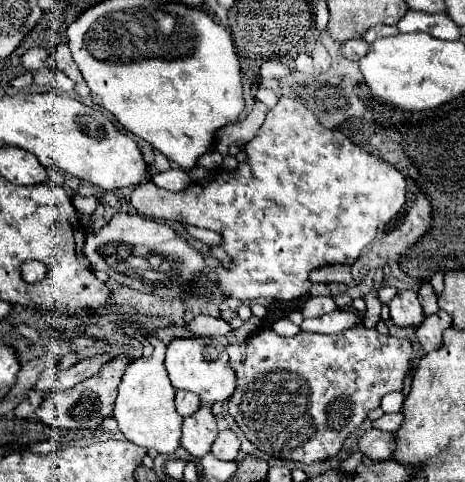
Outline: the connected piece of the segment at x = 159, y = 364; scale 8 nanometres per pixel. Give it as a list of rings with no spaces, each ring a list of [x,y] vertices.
[[[129,319],[127,325],[135,331],[139,331],[151,345],[153,345],[153,355],[151,357],[139,357],[135,359],[123,373],[123,379],[119,383],[119,393],[115,401],[115,419],[119,423],[121,433],[135,445],[145,447],[145,449],[157,449],[159,453],[175,453],[181,441],[181,423],[183,417],[175,409],[175,389],[169,383],[169,377],[163,367],[163,357],[165,357],[165,343],[147,327],[137,321]]]

